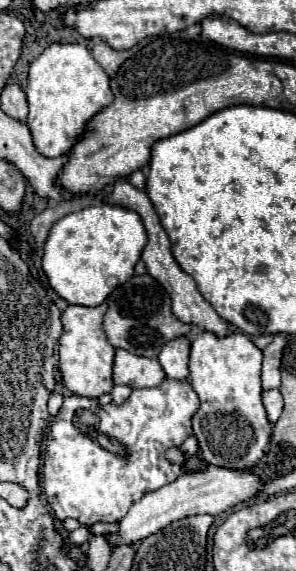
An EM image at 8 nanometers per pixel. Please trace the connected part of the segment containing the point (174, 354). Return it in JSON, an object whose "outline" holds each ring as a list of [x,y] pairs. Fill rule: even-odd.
{"outline":[[[181,335],[177,339],[171,339],[159,353],[157,359],[169,379],[187,379],[187,375],[189,375],[189,369],[187,369],[189,347],[191,347],[189,337]]]}

